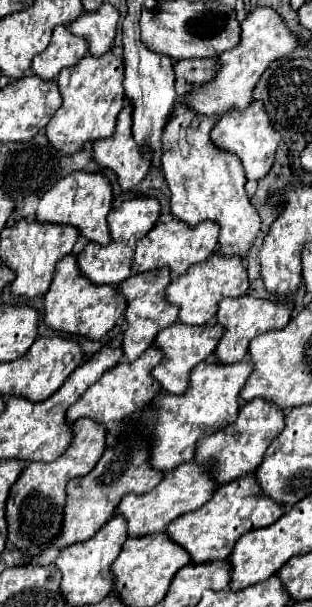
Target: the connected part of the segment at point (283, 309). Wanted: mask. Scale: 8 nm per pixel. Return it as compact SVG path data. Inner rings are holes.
M241 295L241 297L233 297L233 299L223 299L219 303L219 311L217 311L217 323L221 323L227 331L219 341L219 347L215 351L217 361L219 363L237 363L243 361L247 351L249 351L249 343L253 337L269 331L269 329L277 329L277 327L285 327L291 319L291 311L293 305L291 303L279 303L277 299L259 299L253 295Z

